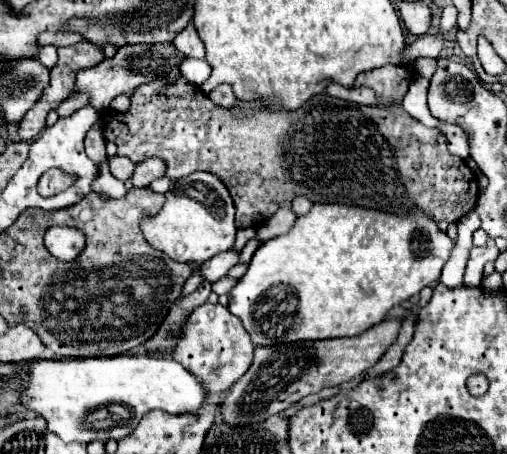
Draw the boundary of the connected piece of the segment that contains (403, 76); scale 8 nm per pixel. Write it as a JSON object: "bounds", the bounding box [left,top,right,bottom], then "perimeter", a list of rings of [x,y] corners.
{"bounds":[354,65,414,101],"perimeter":[[[384,65],[384,67],[372,69],[372,71],[364,71],[358,77],[360,77],[360,81],[354,83],[356,87],[366,85],[366,87],[374,89],[382,101],[398,101],[406,95],[414,73],[406,67]]]}

